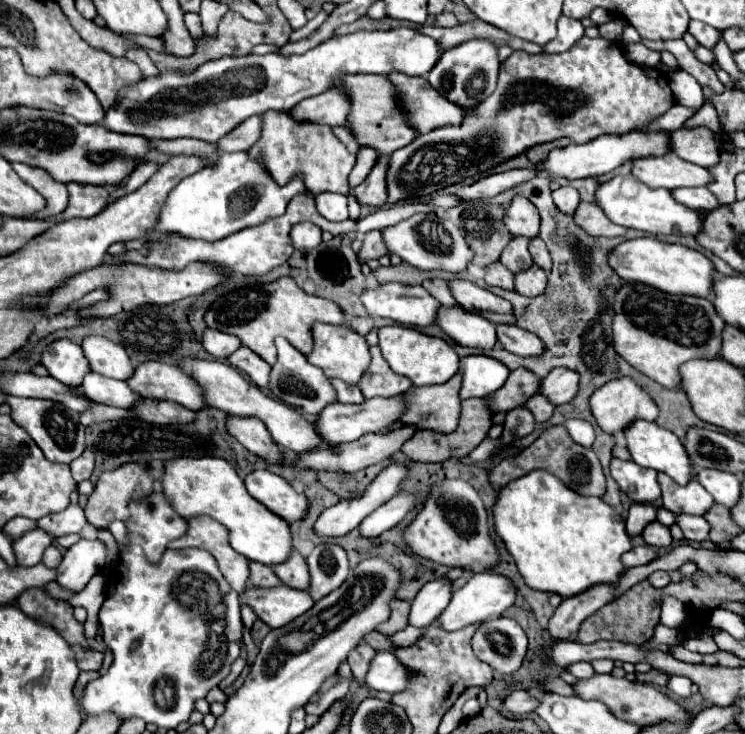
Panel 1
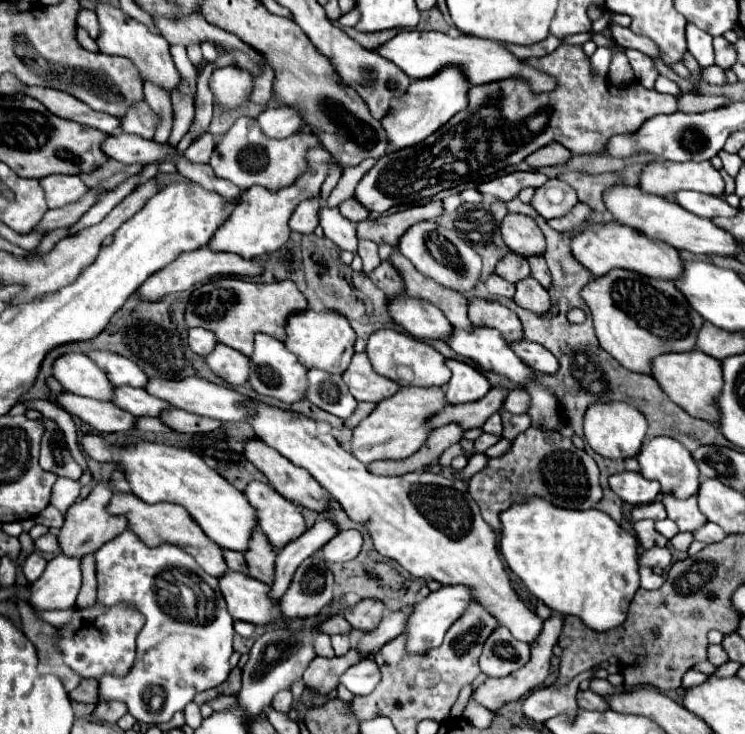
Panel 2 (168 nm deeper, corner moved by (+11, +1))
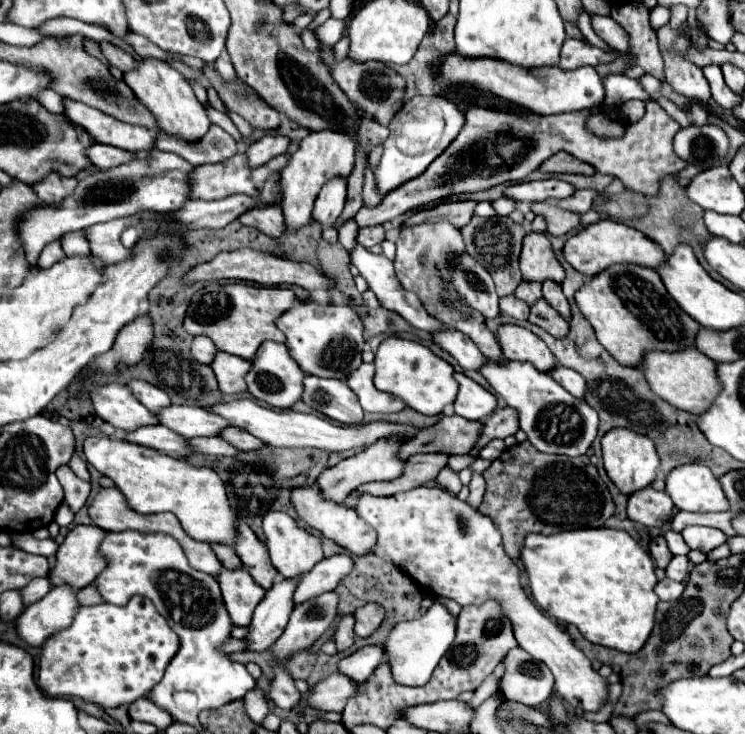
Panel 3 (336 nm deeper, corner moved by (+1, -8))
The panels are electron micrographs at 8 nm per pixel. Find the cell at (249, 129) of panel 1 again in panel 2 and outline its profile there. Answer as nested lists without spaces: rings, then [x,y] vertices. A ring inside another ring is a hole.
[[[207,131],[203,133],[199,139],[195,139],[191,143],[191,147],[185,151],[185,157],[189,157],[189,161],[197,161],[197,163],[207,163],[213,149],[215,149],[215,137]]]

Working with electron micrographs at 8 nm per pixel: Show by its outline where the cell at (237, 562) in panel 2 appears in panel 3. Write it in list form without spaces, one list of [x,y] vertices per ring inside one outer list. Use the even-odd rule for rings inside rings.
[[[211,544],[215,556],[219,558],[219,562],[223,564],[223,568],[241,568],[241,562],[239,562],[239,556],[235,554],[235,550],[227,544]]]

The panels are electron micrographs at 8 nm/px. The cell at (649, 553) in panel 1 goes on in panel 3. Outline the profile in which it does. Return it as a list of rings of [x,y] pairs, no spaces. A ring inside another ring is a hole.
[[[673,556],[673,560],[669,562],[665,572],[671,580],[677,580],[677,582],[687,580],[687,576],[689,576],[689,558],[687,556]]]

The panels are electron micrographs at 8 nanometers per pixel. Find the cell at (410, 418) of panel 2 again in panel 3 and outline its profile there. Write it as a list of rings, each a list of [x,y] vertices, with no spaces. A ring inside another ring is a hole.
[[[383,440],[383,442],[377,442],[375,446],[367,446],[367,450],[359,452],[357,456],[341,460],[337,466],[323,470],[323,474],[317,478],[317,486],[319,486],[321,494],[323,494],[323,498],[331,500],[335,504],[341,504],[361,484],[375,482],[375,480],[393,480],[399,474],[403,474],[405,462],[397,458],[399,446],[401,446],[399,440]]]

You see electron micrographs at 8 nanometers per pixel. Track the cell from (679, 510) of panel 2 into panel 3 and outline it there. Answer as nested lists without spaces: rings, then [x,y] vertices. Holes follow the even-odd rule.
[[[687,526],[687,530],[683,530],[681,534],[691,550],[699,550],[703,554],[709,554],[711,550],[727,542],[727,536],[721,530],[707,526]]]

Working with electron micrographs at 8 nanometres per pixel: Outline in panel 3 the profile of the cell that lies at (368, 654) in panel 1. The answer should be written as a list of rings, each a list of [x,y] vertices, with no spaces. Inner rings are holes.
[[[345,614],[345,616],[339,620],[337,630],[335,630],[335,644],[337,644],[337,650],[339,650],[339,652],[347,650],[347,648],[353,644],[353,638],[355,638],[353,624],[355,624],[353,614]]]

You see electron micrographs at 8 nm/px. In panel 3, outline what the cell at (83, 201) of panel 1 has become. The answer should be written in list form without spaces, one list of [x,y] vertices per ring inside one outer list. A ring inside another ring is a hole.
[[[49,172],[41,182],[35,182],[31,188],[35,190],[35,194],[47,202],[47,204],[59,204],[63,202],[63,198],[67,194],[71,194],[71,190],[77,186],[75,178],[65,178],[57,172]]]

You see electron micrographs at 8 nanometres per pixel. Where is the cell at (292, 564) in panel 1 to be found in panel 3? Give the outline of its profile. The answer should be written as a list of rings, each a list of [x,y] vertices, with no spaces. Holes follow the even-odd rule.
[[[239,520],[237,522],[237,536],[235,536],[235,552],[241,558],[243,570],[247,570],[253,580],[263,586],[265,590],[269,590],[273,586],[273,578],[277,574],[277,570],[273,568],[269,554],[267,554],[267,546],[263,546],[263,542],[259,542],[259,538],[253,534],[253,530]]]

